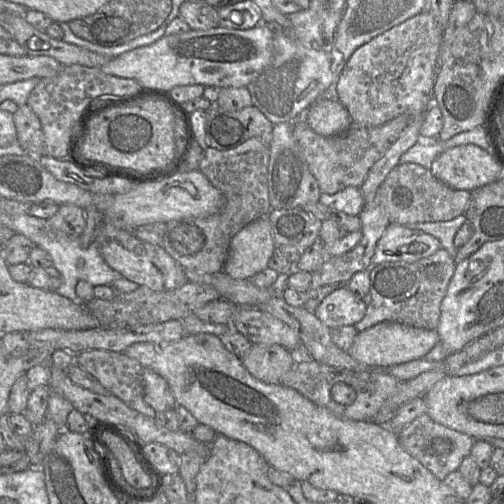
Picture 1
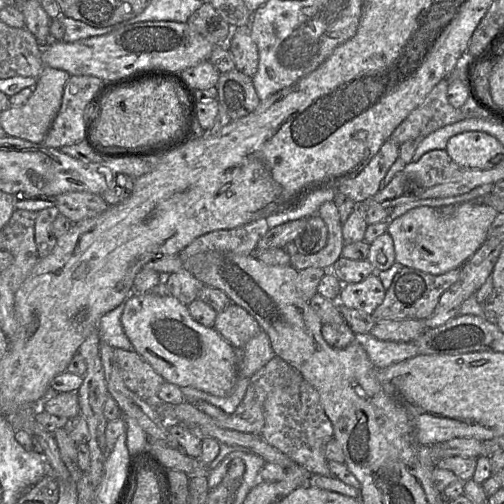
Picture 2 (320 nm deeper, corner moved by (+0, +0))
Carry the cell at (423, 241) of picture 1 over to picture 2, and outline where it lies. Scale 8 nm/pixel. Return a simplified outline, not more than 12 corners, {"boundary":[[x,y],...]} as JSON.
{"boundary":[[465,202],[389,220],[395,262],[461,267],[499,214]]}

